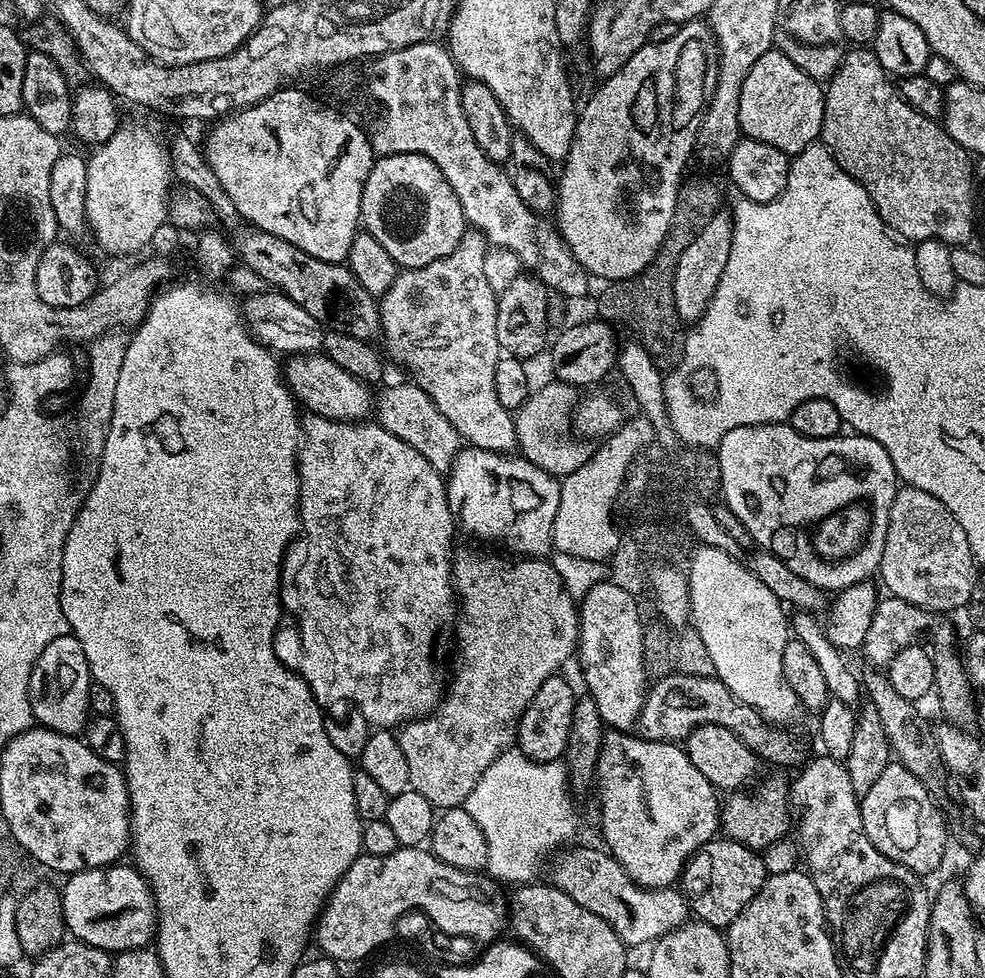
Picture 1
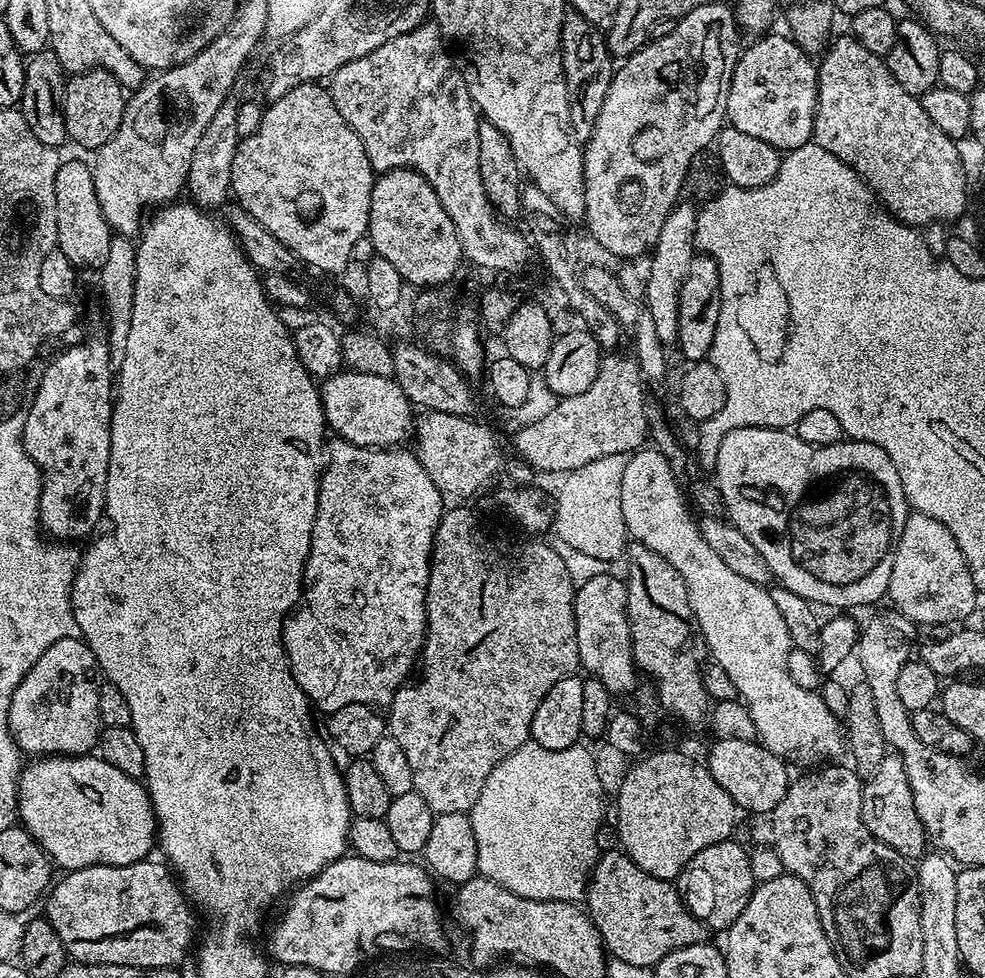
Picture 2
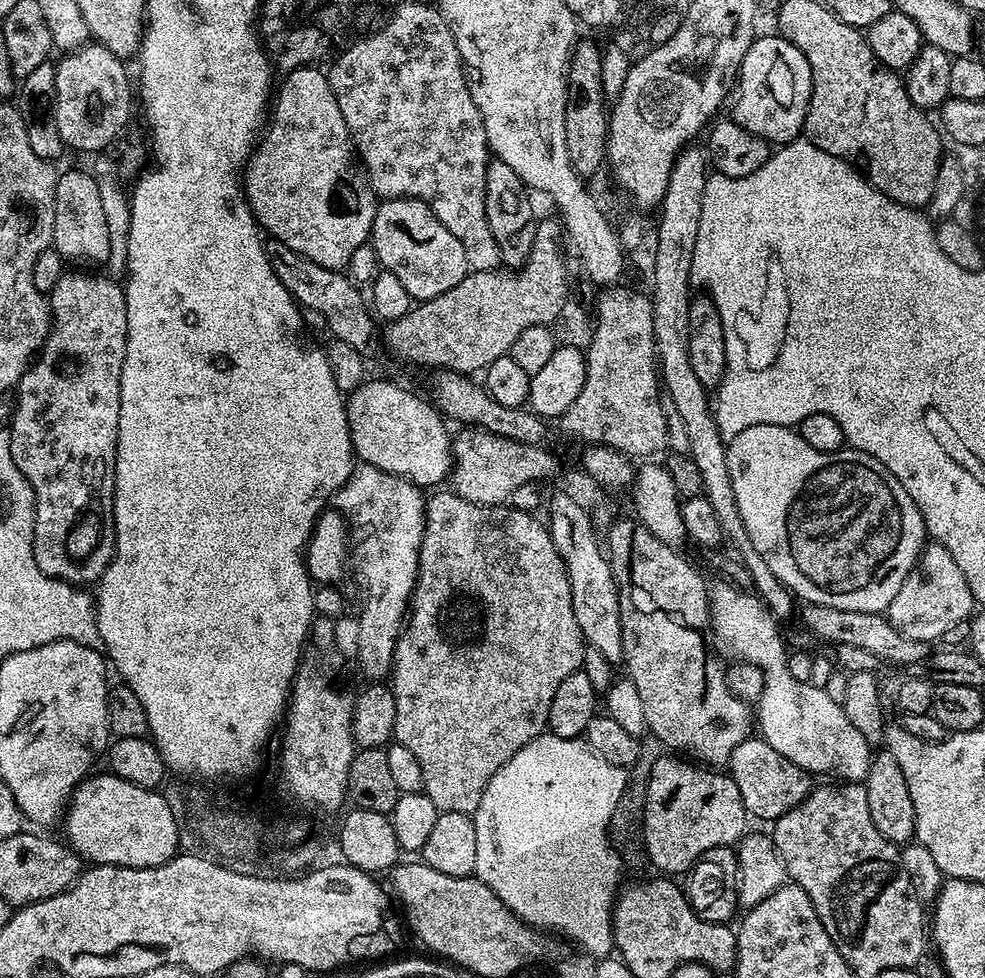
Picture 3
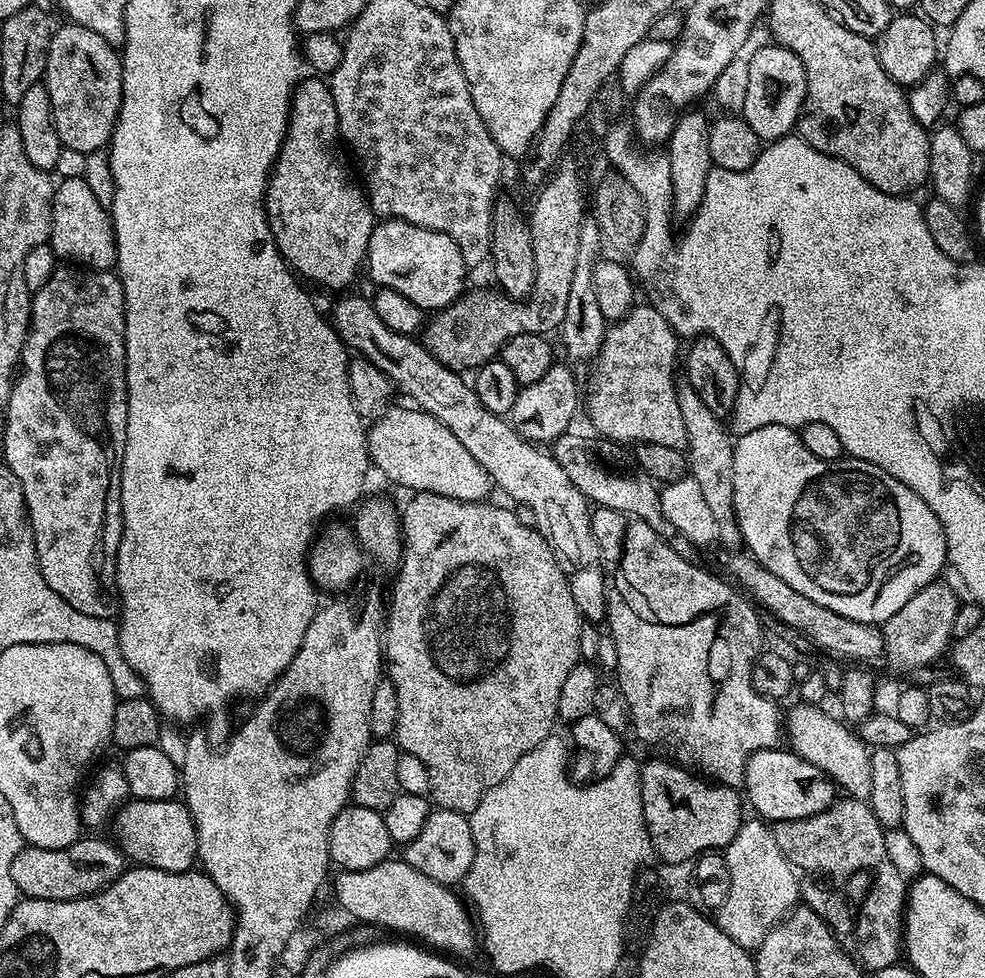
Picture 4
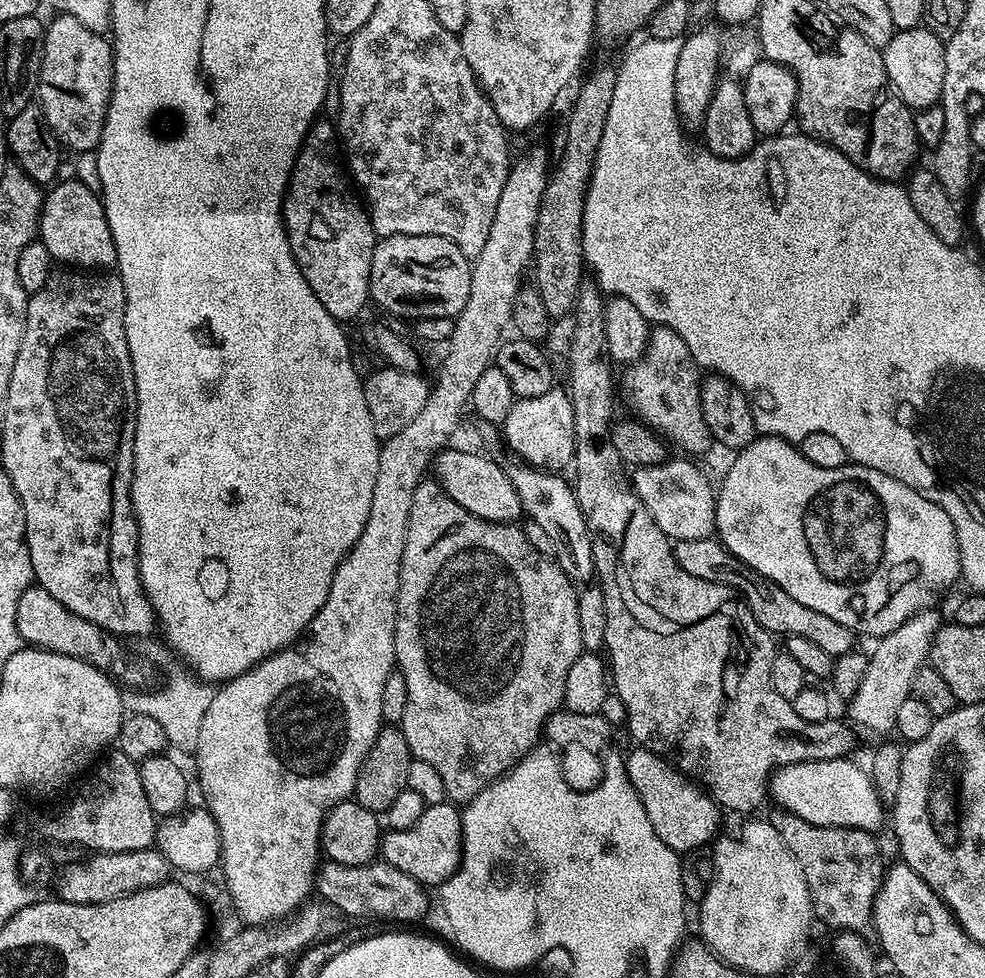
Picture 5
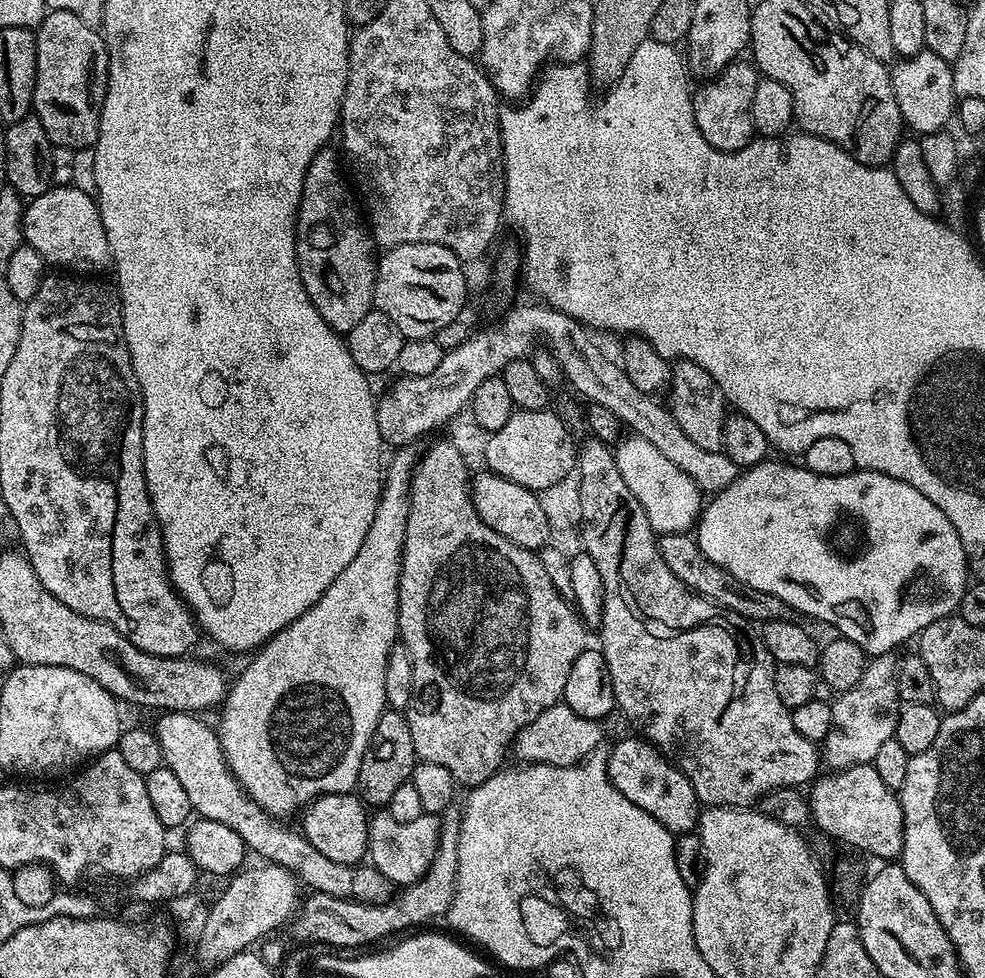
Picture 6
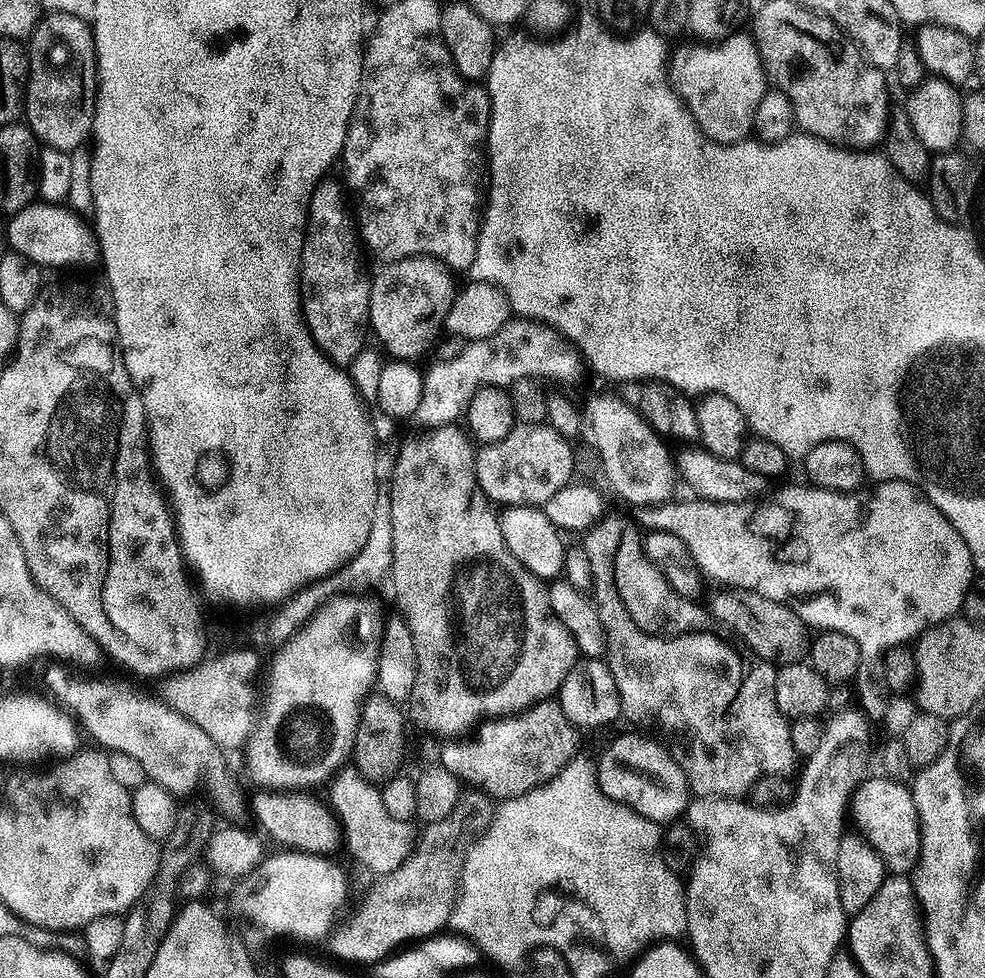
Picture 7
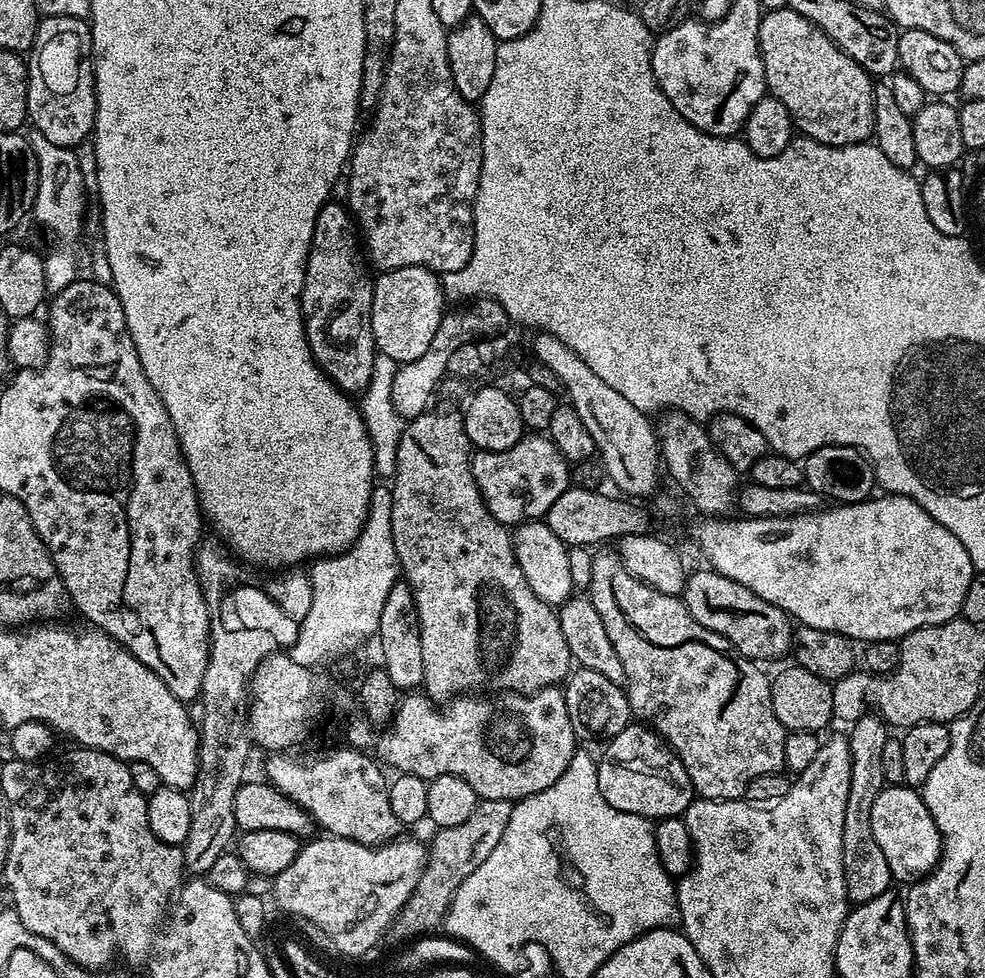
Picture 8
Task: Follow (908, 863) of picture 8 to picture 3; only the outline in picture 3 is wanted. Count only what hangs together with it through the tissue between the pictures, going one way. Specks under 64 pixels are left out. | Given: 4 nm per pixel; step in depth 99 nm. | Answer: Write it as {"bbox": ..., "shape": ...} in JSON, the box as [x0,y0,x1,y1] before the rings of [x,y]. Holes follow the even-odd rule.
{"bbox":[726,738,814,822],"shape":[[[749,738],[736,746],[726,768],[738,786],[738,794],[742,794],[742,802],[749,817],[756,819],[757,816],[760,820],[768,820],[767,822],[774,822],[801,804],[814,784],[811,775],[790,762],[790,759],[782,757],[761,738]]]}

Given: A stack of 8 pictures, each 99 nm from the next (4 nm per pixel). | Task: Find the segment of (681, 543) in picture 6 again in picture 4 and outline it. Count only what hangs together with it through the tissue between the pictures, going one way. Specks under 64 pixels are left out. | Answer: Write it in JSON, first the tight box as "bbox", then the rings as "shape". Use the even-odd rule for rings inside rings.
{"bbox":[726,551,884,662],"shape":[[[729,551],[726,557],[728,557],[729,572],[727,575],[765,613],[768,611],[774,619],[781,620],[779,623],[783,627],[792,628],[805,635],[817,649],[820,647],[826,651],[824,653],[846,662],[868,662],[864,660],[876,660],[884,656],[884,633],[877,625],[854,622],[854,618],[842,618],[842,614],[837,614],[835,610],[829,610],[819,602],[806,598],[806,594],[798,594],[794,586],[782,582],[778,574],[766,570],[766,566],[759,564],[747,551]]]}

